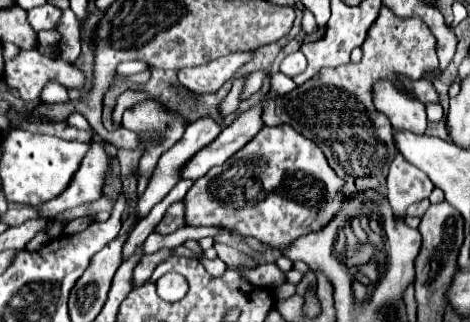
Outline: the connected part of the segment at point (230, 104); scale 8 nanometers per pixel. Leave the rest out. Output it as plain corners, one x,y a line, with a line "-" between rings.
235,79
235,81
233,81
233,91
231,91
229,97
219,105
219,115
221,115
221,117
227,117
229,113
237,111
237,107
239,107
237,95
239,95
239,91
241,91
241,89
239,89
241,83
243,83
243,79

